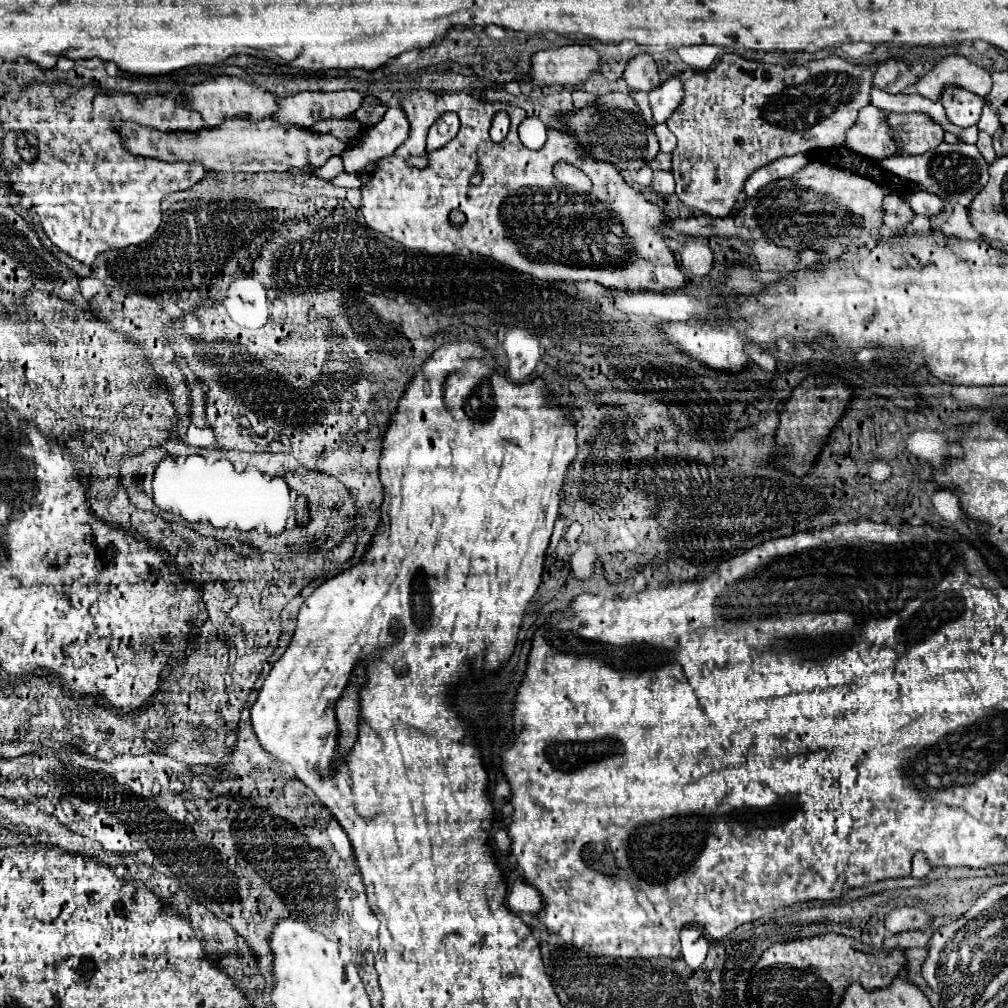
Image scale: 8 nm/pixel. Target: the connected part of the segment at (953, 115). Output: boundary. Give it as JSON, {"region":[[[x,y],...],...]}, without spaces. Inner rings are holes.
{"region":[[[947,88],[947,92],[943,92],[941,102],[945,106],[947,118],[961,128],[975,126],[985,106],[985,100],[981,96],[975,96],[963,88]]]}

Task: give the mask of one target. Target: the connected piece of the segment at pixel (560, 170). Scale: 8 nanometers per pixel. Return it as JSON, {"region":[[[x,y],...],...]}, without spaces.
{"region":[[[557,164],[555,176],[559,176],[559,180],[563,180],[563,184],[567,184],[569,188],[573,188],[577,192],[585,192],[585,194],[591,192],[591,180],[577,168],[571,168],[569,164]]]}

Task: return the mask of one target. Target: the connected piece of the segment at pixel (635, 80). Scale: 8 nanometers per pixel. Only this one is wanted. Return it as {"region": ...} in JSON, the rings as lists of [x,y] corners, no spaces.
{"region":[[[639,54],[637,58],[633,58],[623,74],[629,90],[643,90],[649,92],[653,88],[657,88],[661,84],[659,80],[659,72],[657,66],[653,62],[653,58],[649,54]]]}

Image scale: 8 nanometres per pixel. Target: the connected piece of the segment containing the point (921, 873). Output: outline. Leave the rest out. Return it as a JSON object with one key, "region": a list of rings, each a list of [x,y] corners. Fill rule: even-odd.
{"region":[[[915,856],[911,876],[913,876],[913,878],[925,878],[927,874],[929,874],[929,864],[927,864],[927,860],[923,860],[923,856]]]}

